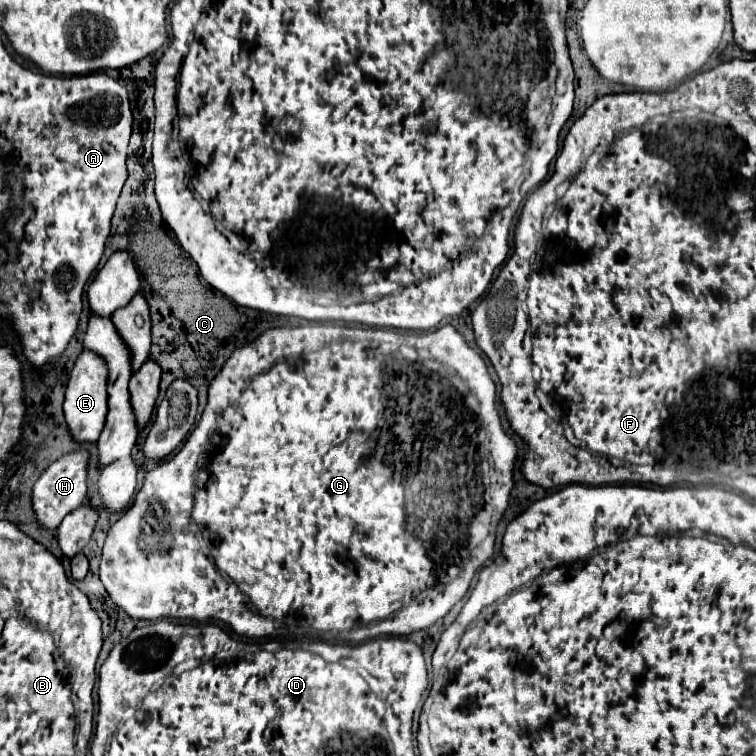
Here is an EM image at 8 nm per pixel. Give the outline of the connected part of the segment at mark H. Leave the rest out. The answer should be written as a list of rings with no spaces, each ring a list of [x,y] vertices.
[[[85,448],[65,454],[63,458],[59,458],[57,462],[53,462],[35,482],[33,486],[33,512],[37,522],[41,524],[41,528],[47,530],[57,530],[61,520],[71,514],[75,508],[81,506],[85,494],[87,494],[87,460],[89,460],[89,452]]]

